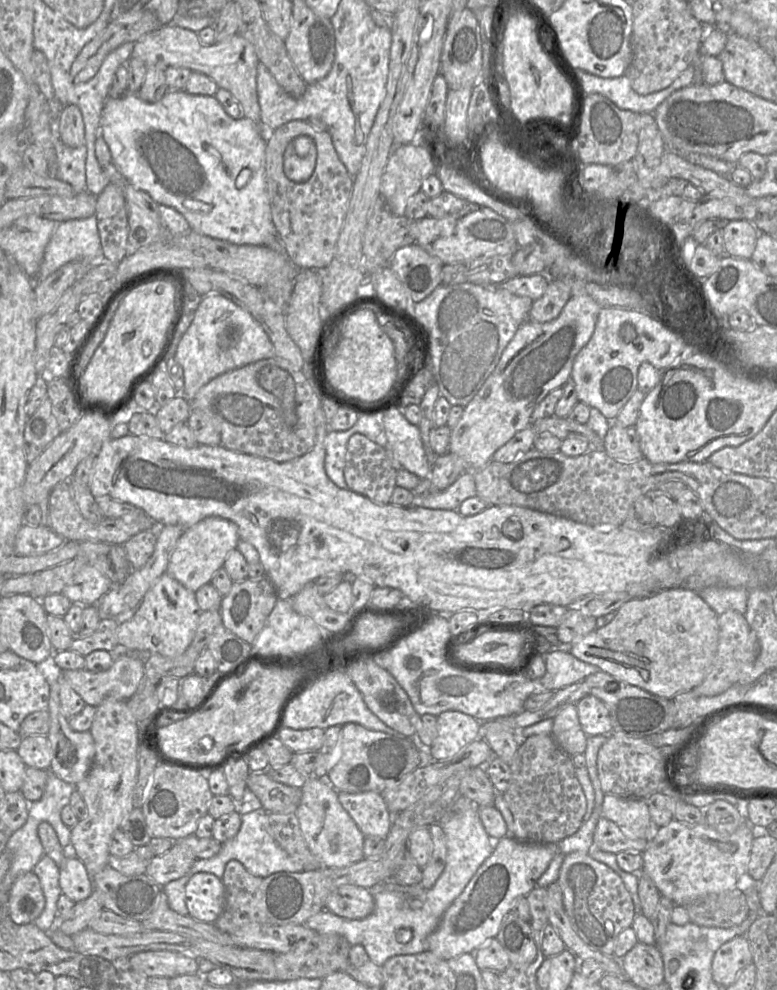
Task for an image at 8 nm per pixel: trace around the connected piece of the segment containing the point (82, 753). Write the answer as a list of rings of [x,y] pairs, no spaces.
[[[52,655],[44,661],[36,664],[38,670],[46,678],[50,685],[50,701],[49,701],[49,714],[50,714],[50,729],[46,738],[50,742],[52,750],[52,761],[49,773],[55,774],[59,779],[73,786],[82,781],[90,767],[95,755],[94,739],[90,732],[75,732],[69,725],[67,718],[64,718],[60,712],[59,688],[57,691],[56,680],[61,677],[64,679],[63,670],[60,669],[55,663]]]

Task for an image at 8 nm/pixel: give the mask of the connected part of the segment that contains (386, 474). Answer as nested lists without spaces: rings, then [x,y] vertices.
[[[353,434],[347,443],[344,478],[349,490],[358,493],[374,503],[389,504],[396,485],[397,470],[391,465],[383,446],[361,434]]]

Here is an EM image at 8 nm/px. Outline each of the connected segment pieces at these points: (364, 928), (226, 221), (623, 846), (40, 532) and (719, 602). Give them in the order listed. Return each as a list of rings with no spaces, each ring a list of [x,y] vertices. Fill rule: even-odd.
[[[470,800],[458,811],[450,812],[439,823],[446,837],[447,856],[445,868],[432,888],[422,899],[411,898],[398,892],[374,892],[374,910],[363,919],[348,919],[327,910],[310,917],[304,926],[319,934],[338,934],[350,945],[362,945],[370,961],[383,965],[389,958],[426,952],[426,938],[437,927],[438,918],[462,893],[474,873],[493,851],[494,840],[486,832],[477,812],[478,804]],[[407,900],[422,901],[420,908],[410,908]]]
[[[184,90],[168,91],[159,101],[153,103],[141,100],[137,93],[108,97],[102,110],[100,132],[111,152],[113,165],[124,178],[133,187],[148,194],[157,204],[171,207],[181,213],[191,231],[236,245],[267,246],[279,240],[272,223],[272,209],[267,191],[266,141],[263,131],[259,125],[248,118],[231,118],[214,96],[193,95]]]
[[[603,817],[598,819],[593,835],[595,848],[614,854],[622,851],[642,853],[647,844],[647,838],[629,837],[612,821]]]
[[[22,525],[15,536],[13,552],[20,556],[41,555],[59,548],[64,541],[46,526]]]
[[[708,587],[697,592],[718,616],[730,610],[741,614],[746,611],[748,589]]]

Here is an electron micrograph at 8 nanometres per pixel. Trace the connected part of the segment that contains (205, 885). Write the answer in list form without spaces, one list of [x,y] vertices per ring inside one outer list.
[[[212,873],[194,874],[185,887],[188,915],[199,921],[215,923],[224,910],[225,899],[225,886]]]

